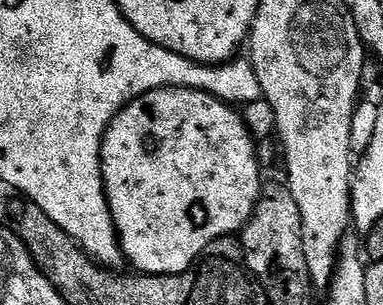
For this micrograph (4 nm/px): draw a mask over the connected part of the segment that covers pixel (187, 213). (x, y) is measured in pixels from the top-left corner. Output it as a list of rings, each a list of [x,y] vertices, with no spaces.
[[[161,87],[134,99],[111,123],[106,126],[106,136],[102,138],[102,184],[106,190],[106,200],[112,213],[114,227],[118,231],[118,244],[127,264],[131,263],[135,272],[143,275],[175,275],[187,271],[198,258],[218,239],[234,237],[246,226],[258,204],[258,197],[264,186],[264,170],[258,164],[256,140],[251,135],[243,116],[229,103],[212,97],[196,89],[183,87]]]

